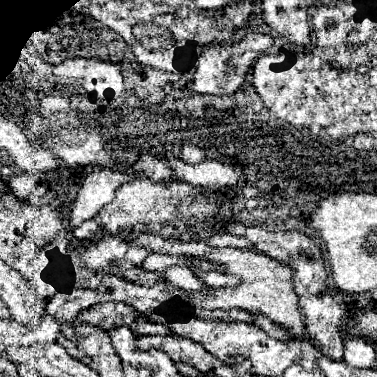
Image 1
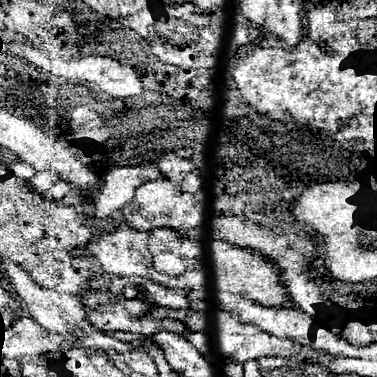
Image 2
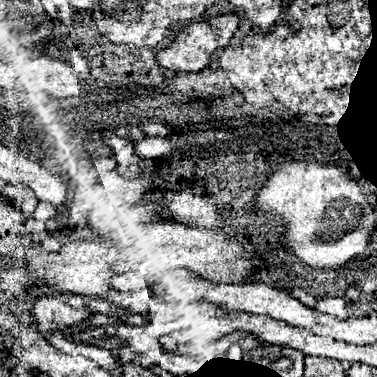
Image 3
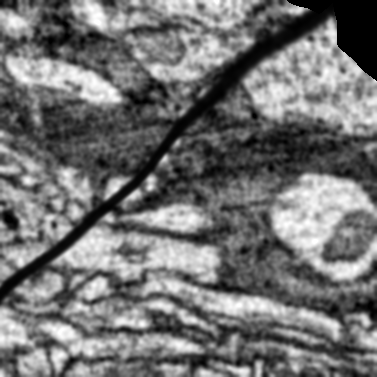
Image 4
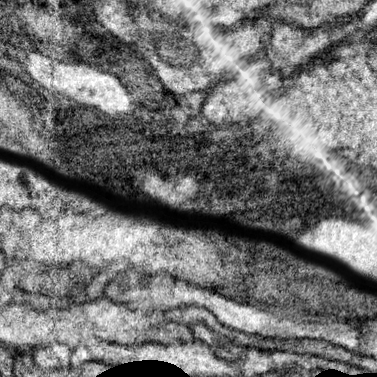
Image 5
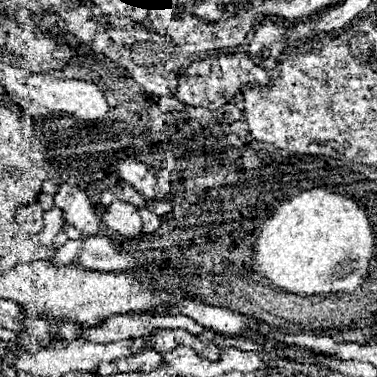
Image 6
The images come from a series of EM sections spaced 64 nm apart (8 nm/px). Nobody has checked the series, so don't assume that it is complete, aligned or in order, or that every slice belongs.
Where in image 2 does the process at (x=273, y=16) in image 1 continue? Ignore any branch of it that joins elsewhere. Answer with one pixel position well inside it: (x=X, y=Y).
(x=275, y=9)

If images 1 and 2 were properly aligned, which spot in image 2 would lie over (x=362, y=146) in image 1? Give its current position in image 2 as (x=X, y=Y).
(x=349, y=131)

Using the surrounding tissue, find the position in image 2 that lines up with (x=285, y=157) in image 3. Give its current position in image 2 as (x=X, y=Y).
(x=303, y=177)

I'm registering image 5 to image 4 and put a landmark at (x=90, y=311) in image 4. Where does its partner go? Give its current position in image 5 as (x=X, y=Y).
(x=117, y=313)

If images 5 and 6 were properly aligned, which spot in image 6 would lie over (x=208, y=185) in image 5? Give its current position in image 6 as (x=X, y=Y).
(x=190, y=159)

